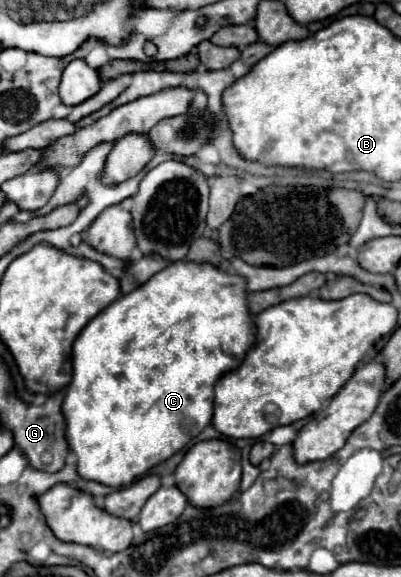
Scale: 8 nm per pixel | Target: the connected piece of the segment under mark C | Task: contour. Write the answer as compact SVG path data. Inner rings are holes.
M194 262L168 264L162 272L154 274L146 284L142 284L136 290L132 290L130 294L114 300L92 322L88 322L88 326L78 334L74 348L72 348L72 382L66 386L64 400L62 400L62 416L66 420L64 436L68 442L68 448L76 454L76 470L78 470L80 478L94 480L94 482L100 482L110 488L122 488L122 486L132 484L136 478L144 476L156 464L174 456L178 450L182 450L212 420L214 402L210 402L210 388L214 388L214 382L222 374L234 370L242 362L242 358L244 358L246 350L252 346L252 342L254 342L254 322L252 322L252 316L250 316L248 304L246 304L244 278L222 272L222 270L214 268L212 264L194 264Z

